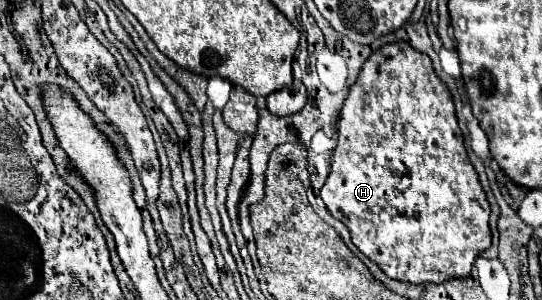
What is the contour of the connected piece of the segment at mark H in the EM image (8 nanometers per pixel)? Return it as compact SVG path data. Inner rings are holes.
M404 41L382 45L376 53L372 53L366 59L356 83L350 87L350 93L342 105L342 111L340 111L340 135L338 135L338 145L334 149L334 161L330 165L328 179L326 179L324 187L320 189L320 195L322 195L326 209L348 227L348 231L352 235L352 243L368 259L372 259L388 277L398 279L398 281L444 283L446 279L452 279L452 277L466 277L474 265L474 259L484 249L488 249L490 241L492 241L490 227L488 227L490 203L488 203L484 189L478 181L478 173L468 159L468 153L464 147L464 137L462 137L462 131L460 131L456 115L454 115L452 95L450 95L448 87L444 87L444 83L434 73L434 67L432 67L432 61L428 59L428 55L412 49L410 43L404 43Z

